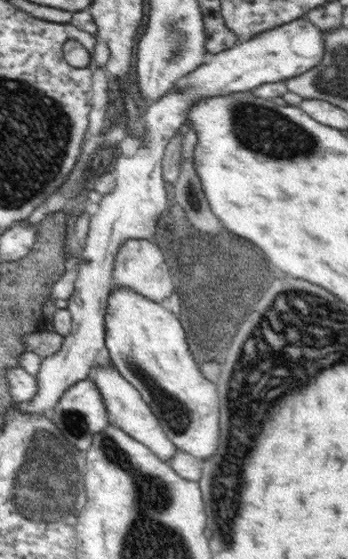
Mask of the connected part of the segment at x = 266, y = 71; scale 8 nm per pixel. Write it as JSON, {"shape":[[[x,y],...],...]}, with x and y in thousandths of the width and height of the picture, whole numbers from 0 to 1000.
{"shape":[[[871,29],[721,70],[693,72],[658,89],[598,98],[598,111],[517,140],[500,159],[417,193],[402,204],[414,229],[402,259],[385,279],[351,277],[333,286],[322,311],[333,317],[336,331],[322,343],[296,349],[284,361],[284,377],[256,394],[256,413],[233,453],[233,469],[224,472],[224,497],[190,549],[204,562],[207,590],[184,603],[178,623],[161,633],[121,642],[112,667],[101,673],[106,703],[83,717],[46,723],[57,737],[135,744],[201,691],[256,674],[273,649],[316,646],[302,617],[302,565],[310,528],[328,513],[328,458],[339,454],[345,440],[374,426],[448,424],[448,401],[483,367],[466,311],[471,268],[489,247],[537,215],[546,191],[580,175],[655,172],[667,165],[727,161],[753,150],[822,147],[830,140],[874,132],[917,116],[931,97],[931,57]]]}

